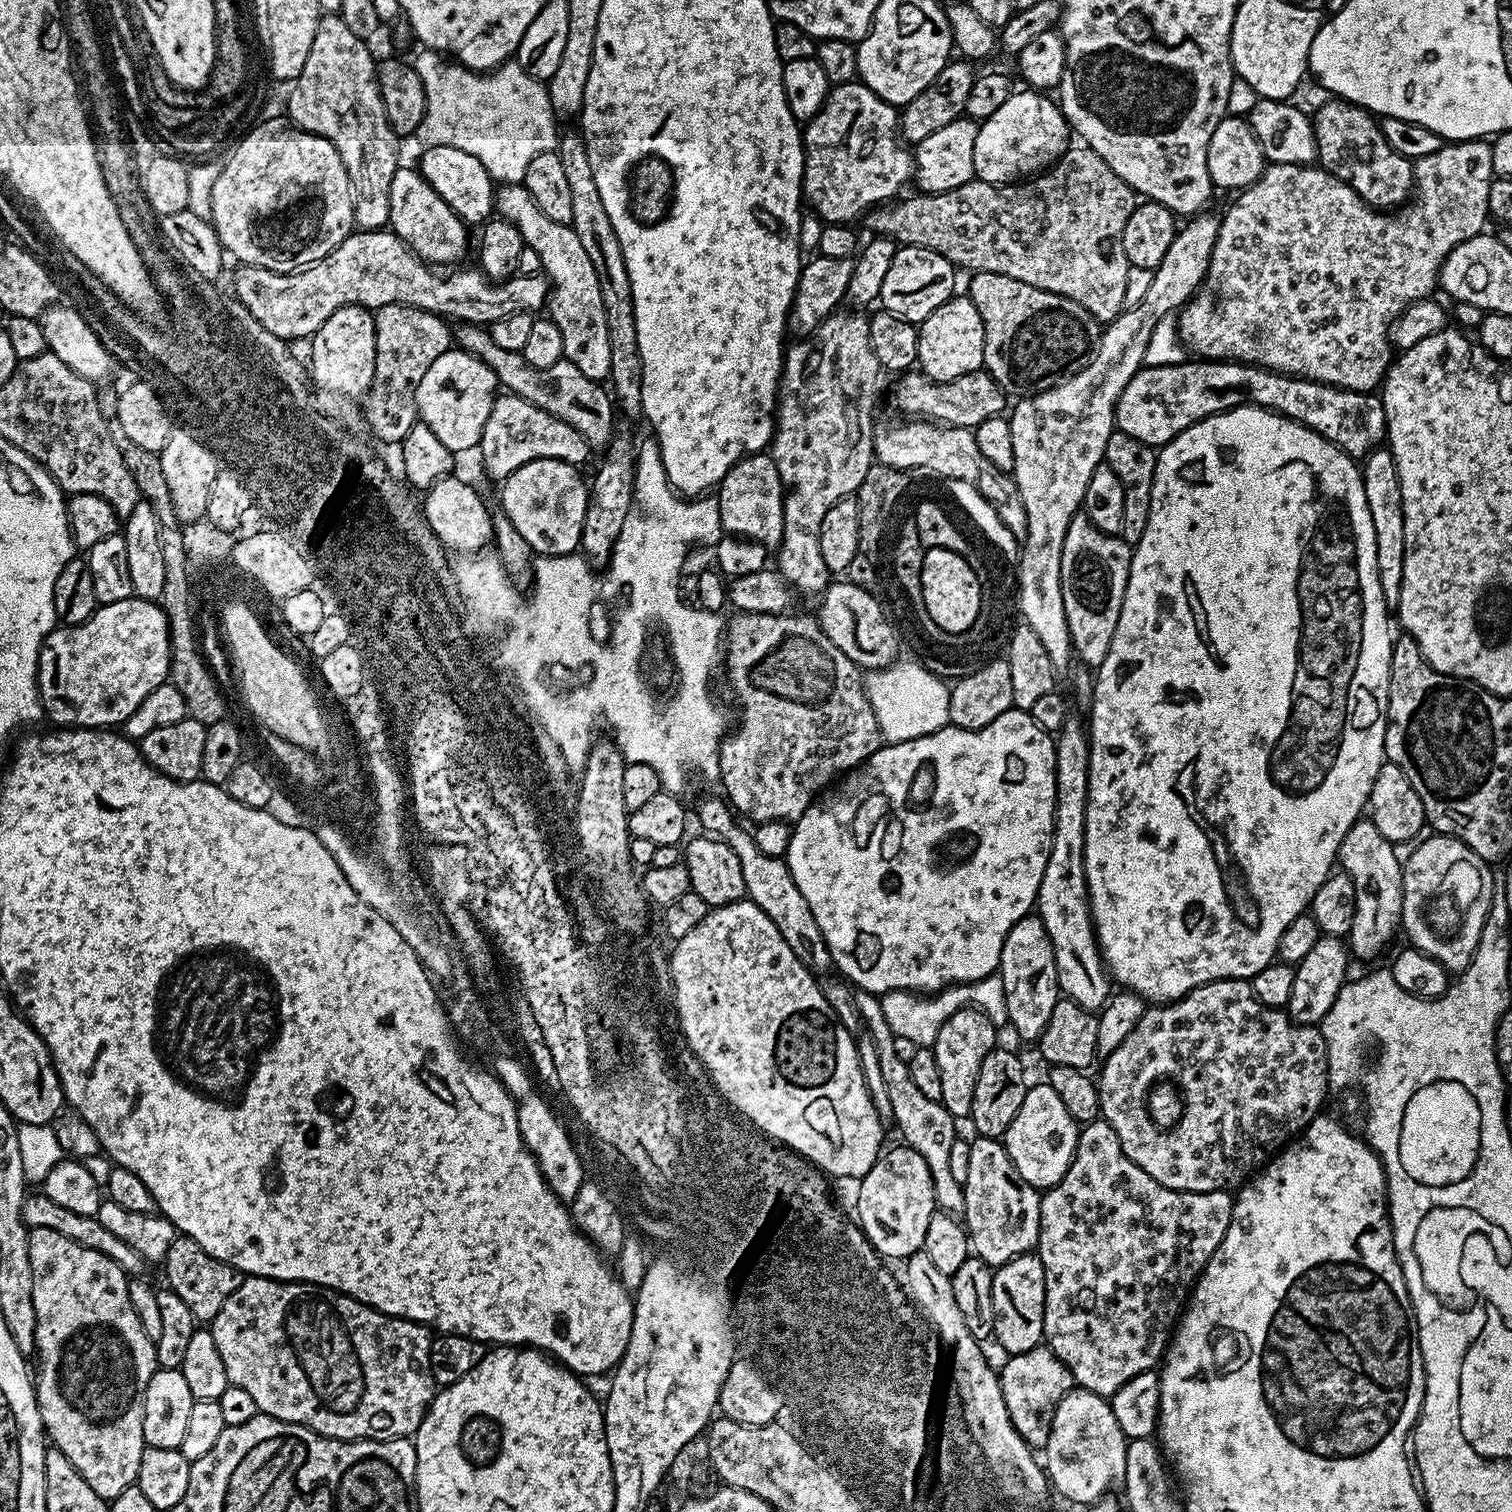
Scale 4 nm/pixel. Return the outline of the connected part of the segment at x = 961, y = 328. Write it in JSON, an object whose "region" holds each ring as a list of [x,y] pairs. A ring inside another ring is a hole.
{"region":[[[956,294],[919,324],[918,368],[931,380],[953,380],[984,368],[982,318],[967,295]]]}

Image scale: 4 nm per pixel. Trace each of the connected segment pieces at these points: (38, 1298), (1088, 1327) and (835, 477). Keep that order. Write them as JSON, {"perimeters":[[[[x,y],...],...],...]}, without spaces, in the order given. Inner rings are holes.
{"perimeters":[[[[34,1228],[29,1231],[30,1238],[30,1270],[34,1270],[34,1314],[36,1315],[36,1350],[35,1359],[40,1359],[40,1365],[34,1368],[34,1383],[36,1386],[36,1401],[40,1407],[40,1417],[44,1423],[44,1431],[51,1447],[62,1450],[66,1458],[86,1478],[86,1483],[94,1494],[98,1494],[106,1501],[118,1498],[122,1490],[136,1484],[138,1466],[142,1462],[142,1454],[146,1447],[142,1434],[142,1410],[144,1409],[144,1395],[150,1378],[158,1371],[156,1362],[156,1346],[153,1340],[146,1338],[146,1330],[142,1330],[142,1322],[138,1322],[138,1314],[134,1314],[134,1306],[130,1306],[128,1293],[129,1277],[106,1254],[98,1250],[90,1250],[70,1238],[66,1234],[58,1234],[58,1230]]],[[[1097,1118],[1091,1124],[1079,1129],[1076,1138],[1076,1153],[1072,1155],[1070,1166],[1064,1177],[1053,1188],[1047,1189],[1040,1198],[1040,1242],[1038,1255],[1046,1274],[1046,1306],[1044,1307],[1044,1340],[1046,1347],[1057,1358],[1068,1365],[1073,1381],[1079,1387],[1092,1391],[1096,1395],[1111,1398],[1119,1388],[1134,1374],[1153,1371],[1161,1363],[1162,1357],[1170,1343],[1170,1337],[1182,1315],[1182,1309],[1189,1299],[1190,1293],[1200,1273],[1210,1262],[1214,1250],[1222,1242],[1226,1230],[1230,1226],[1234,1196],[1226,1192],[1179,1192],[1162,1186],[1146,1170],[1142,1170],[1122,1150],[1118,1142],[1118,1134],[1103,1118]]],[[[837,310],[832,315],[827,316],[822,323],[814,329],[814,331],[804,339],[800,344],[796,344],[787,349],[784,357],[784,370],[780,377],[780,390],[778,396],[778,407],[776,410],[776,430],[772,433],[772,442],[770,445],[770,453],[774,460],[775,466],[778,468],[778,474],[781,475],[781,484],[784,487],[784,529],[782,530],[782,538],[779,547],[774,552],[774,564],[778,569],[784,581],[789,584],[797,593],[800,592],[816,592],[823,593],[824,589],[830,583],[830,573],[826,566],[825,560],[822,558],[822,542],[820,535],[822,534],[822,518],[826,518],[826,510],[830,510],[830,506],[834,506],[834,502],[849,499],[862,486],[862,478],[866,478],[866,470],[870,470],[870,466],[874,463],[874,427],[872,428],[872,407],[876,404],[876,399],[880,396],[880,376],[882,377],[882,369],[878,362],[878,357],[874,354],[874,346],[870,346],[870,326],[868,325],[868,316],[860,313],[860,310],[848,310],[852,312],[844,312],[845,310]]]]}

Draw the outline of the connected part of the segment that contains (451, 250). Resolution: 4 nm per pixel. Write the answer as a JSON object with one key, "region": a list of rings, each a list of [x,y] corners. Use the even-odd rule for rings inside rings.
{"region":[[[397,167],[390,182],[390,230],[421,260],[433,266],[455,265],[468,248],[469,225],[425,182],[415,167],[404,167]]]}

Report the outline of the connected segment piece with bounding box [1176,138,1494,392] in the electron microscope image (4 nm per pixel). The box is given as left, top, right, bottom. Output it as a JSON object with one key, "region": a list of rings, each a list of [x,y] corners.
{"region":[[[1484,138],[1448,142],[1434,154],[1426,154],[1426,158],[1414,161],[1414,195],[1395,210],[1371,208],[1352,187],[1325,168],[1311,164],[1268,164],[1264,173],[1237,195],[1240,197],[1229,206],[1228,213],[1223,213],[1208,275],[1204,277],[1200,291],[1178,312],[1176,330],[1180,334],[1180,343],[1196,358],[1254,364],[1271,372],[1285,372],[1288,376],[1301,376],[1355,392],[1379,389],[1394,363],[1394,345],[1389,340],[1389,329],[1410,305],[1429,299],[1434,293],[1432,291],[1437,291],[1440,268],[1450,252],[1485,231],[1484,223],[1490,220],[1488,199],[1493,179],[1492,146]]]}

